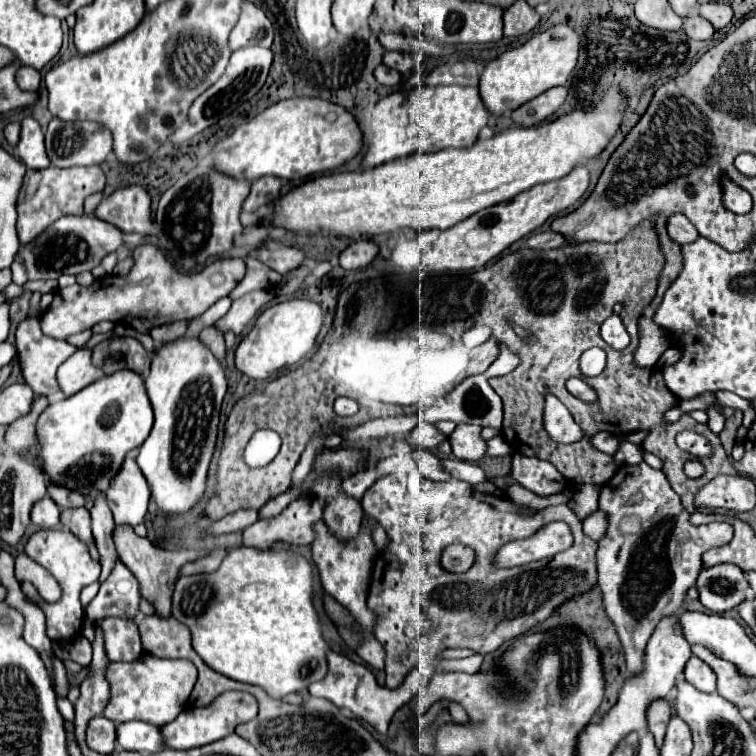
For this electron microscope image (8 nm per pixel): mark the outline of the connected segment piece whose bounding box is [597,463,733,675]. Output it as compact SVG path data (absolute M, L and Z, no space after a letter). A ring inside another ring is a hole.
M647 463L621 465L613 479L601 487L599 509L609 519L609 527L597 549L597 575L605 597L605 611L621 637L629 673L639 675L643 671L645 643L657 623L665 615L681 611L687 591L697 583L701 555L729 543L733 539L733 527L729 523L691 525L689 513L671 489L665 473ZM629 515L641 519L643 533L619 533L619 521Z

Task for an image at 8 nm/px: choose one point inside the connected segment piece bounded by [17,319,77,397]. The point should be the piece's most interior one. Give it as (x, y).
(39, 356)

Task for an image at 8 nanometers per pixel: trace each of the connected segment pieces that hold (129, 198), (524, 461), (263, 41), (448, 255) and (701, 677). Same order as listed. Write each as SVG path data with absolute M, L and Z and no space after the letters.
M125 187L117 189L113 195L105 197L95 213L97 219L109 221L111 225L119 227L123 233L139 233L151 235L151 205L149 195L143 187Z
M513 456L511 475L517 483L537 495L553 495L567 489L569 485L569 481L551 463L537 457Z
M245 3L241 17L229 35L229 47L233 51L241 47L271 47L274 35L273 23L265 11L253 3Z
M579 165L565 179L535 185L531 191L517 195L513 201L483 209L447 231L439 231L439 229L423 231L419 233L419 239L417 239L417 247L421 251L419 269L423 271L433 271L433 269L435 271L461 271L461 269L483 267L487 261L497 257L505 247L523 239L537 227L541 227L549 217L575 205L585 195L587 187L589 187L589 171L585 165Z
M699 657L689 659L689 663L685 667L685 679L693 687L697 687L699 691L705 691L705 693L715 693L717 691L717 675Z

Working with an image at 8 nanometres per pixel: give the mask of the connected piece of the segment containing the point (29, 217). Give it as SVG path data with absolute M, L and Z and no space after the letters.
M47 167L47 169L27 169L23 187L19 191L17 199L17 235L21 245L31 243L49 223L55 223L61 219L61 215L83 215L83 201L91 193L103 191L105 187L105 175L101 167L69 167L69 169L57 169L57 167Z

